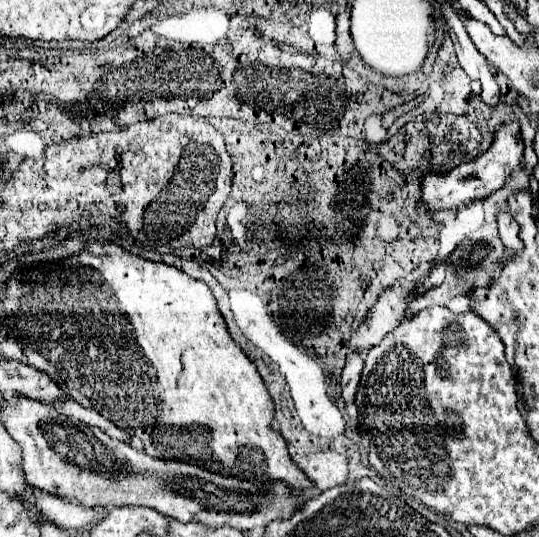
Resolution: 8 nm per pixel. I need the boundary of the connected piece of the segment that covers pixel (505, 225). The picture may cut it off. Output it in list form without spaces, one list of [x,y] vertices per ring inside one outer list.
[[[500,210],[496,214],[498,220],[498,236],[512,252],[520,252],[520,238],[518,238],[518,222],[512,218],[508,210]]]

